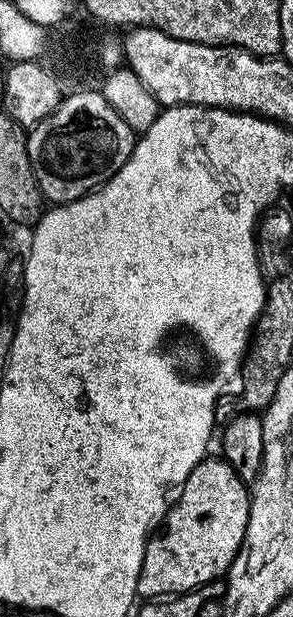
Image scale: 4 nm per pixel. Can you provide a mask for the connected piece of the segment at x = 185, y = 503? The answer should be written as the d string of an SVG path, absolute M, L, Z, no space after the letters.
M208 457L181 487L183 497L170 508L162 531L147 545L145 563L137 574L142 600L160 600L191 593L230 572L247 534L251 518L249 487L222 458Z

